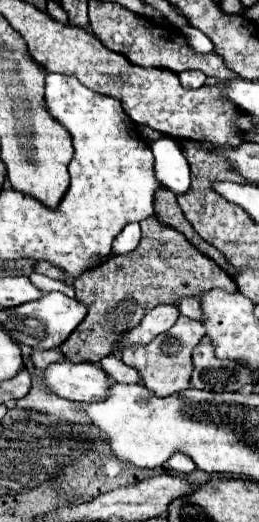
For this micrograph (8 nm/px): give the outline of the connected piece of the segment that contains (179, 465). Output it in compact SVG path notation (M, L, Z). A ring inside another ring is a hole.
M175 454L171 456L169 460L169 466L177 472L177 474L191 474L197 466L193 464L193 460L189 456L183 456L183 454Z

